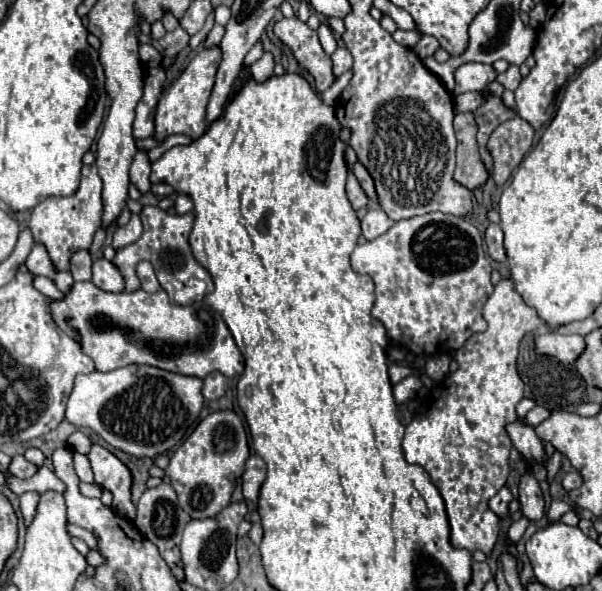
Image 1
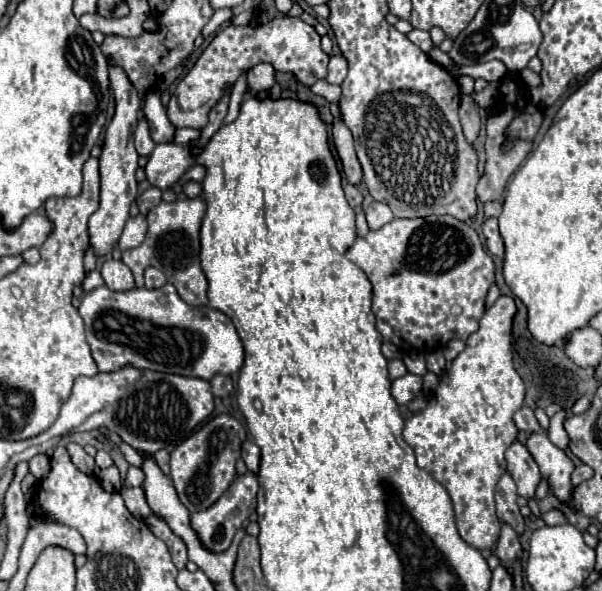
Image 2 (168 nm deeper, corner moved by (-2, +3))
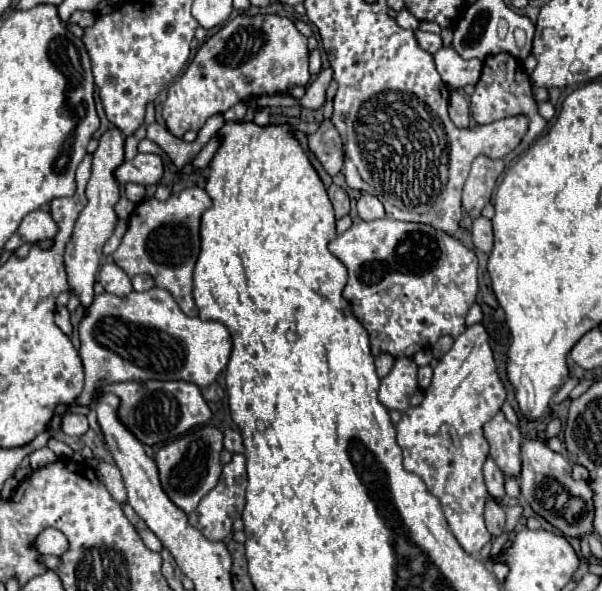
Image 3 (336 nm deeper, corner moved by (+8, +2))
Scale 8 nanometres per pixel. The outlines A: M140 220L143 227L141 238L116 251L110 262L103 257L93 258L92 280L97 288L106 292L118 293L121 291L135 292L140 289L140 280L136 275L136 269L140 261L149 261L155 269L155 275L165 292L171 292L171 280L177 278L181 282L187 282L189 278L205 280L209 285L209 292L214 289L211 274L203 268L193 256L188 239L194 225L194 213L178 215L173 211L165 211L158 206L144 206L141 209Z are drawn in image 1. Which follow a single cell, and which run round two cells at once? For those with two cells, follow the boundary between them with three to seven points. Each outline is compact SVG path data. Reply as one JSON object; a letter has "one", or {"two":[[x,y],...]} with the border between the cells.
{"A":{"two":[[112,261],[122,277],[124,290]]}}

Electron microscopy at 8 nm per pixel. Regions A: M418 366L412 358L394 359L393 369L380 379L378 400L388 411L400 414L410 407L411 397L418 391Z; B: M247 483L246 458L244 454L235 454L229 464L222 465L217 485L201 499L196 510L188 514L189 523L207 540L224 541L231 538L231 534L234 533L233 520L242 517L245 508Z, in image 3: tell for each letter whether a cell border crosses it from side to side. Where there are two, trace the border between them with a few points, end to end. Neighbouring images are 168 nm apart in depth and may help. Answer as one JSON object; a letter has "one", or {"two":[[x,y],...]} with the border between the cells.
{"A":"one","B":"one"}

